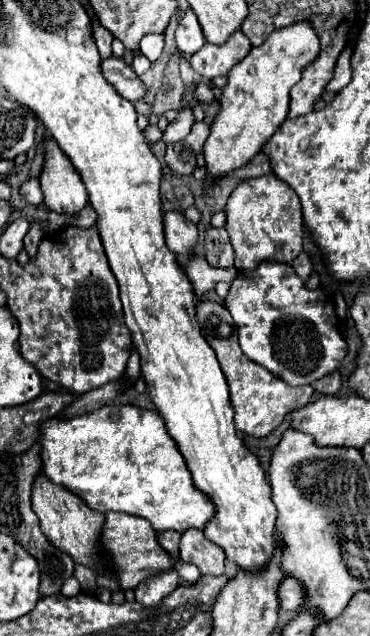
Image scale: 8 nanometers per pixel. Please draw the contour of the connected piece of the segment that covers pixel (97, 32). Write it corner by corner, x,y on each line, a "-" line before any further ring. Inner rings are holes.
93,18
93,38
95,38
95,44
99,48
99,54
101,58
109,58
111,56
111,42
113,42
113,36
109,34
109,30
105,30
97,18

